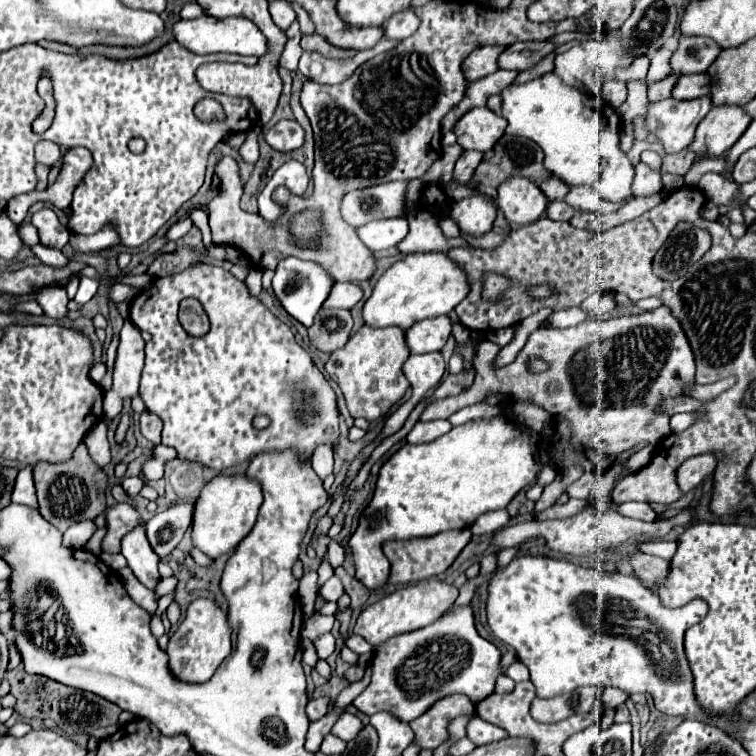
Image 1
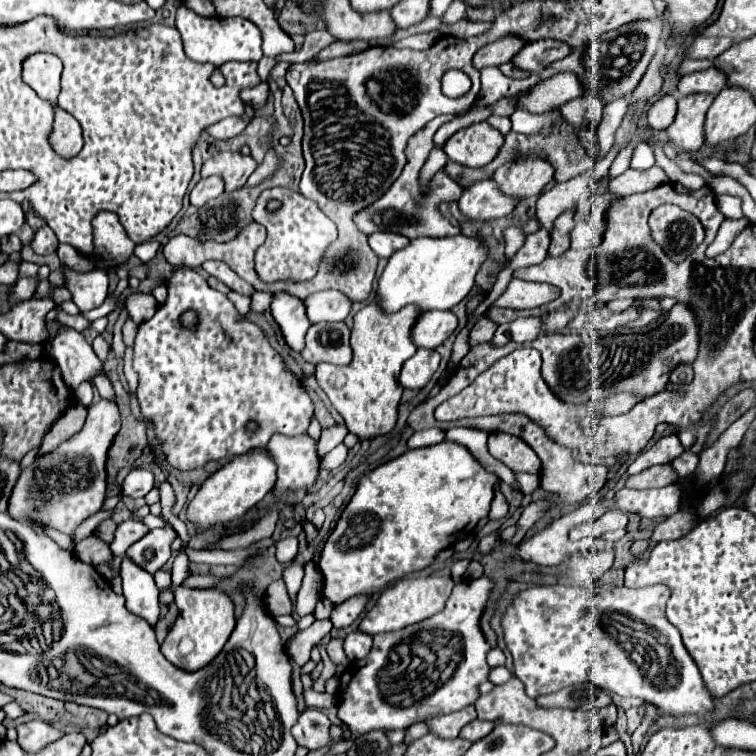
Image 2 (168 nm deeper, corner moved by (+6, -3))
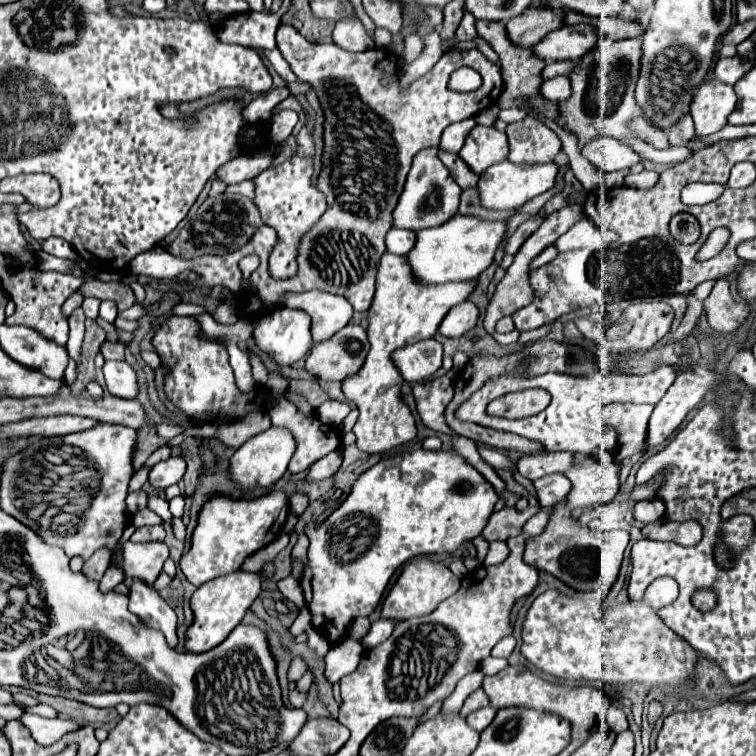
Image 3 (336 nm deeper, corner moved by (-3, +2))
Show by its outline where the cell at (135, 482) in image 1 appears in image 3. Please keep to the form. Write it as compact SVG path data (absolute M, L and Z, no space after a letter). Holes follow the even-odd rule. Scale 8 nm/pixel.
M173 455L161 463L157 463L151 473L149 473L149 481L151 485L155 485L157 489L165 489L173 483L177 483L185 473L185 459L181 455Z

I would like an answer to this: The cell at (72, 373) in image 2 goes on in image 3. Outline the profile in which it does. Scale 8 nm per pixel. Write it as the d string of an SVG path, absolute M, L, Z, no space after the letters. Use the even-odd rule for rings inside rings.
M105 361L103 365L107 389L121 399L135 399L139 393L137 373L125 361Z

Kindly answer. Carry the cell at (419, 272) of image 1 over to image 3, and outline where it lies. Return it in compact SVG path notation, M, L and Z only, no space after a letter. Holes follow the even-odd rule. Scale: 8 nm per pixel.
M459 213L443 225L427 227L417 233L417 243L407 255L413 275L421 283L449 283L449 281L477 279L479 273L493 263L493 255L505 237L505 231L507 221L485 221L479 217Z

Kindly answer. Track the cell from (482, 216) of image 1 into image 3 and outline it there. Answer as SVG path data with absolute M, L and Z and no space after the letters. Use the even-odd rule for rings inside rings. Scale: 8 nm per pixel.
M501 161L497 165L491 165L481 177L479 177L479 193L481 203L487 209L517 209L525 205L529 199L553 189L555 179L559 173L557 163L547 165L515 165L511 161Z

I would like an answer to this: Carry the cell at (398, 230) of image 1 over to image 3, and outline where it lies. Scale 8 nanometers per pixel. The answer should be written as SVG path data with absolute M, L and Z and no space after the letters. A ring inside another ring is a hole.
M391 229L387 233L387 251L395 255L407 255L415 245L415 231Z

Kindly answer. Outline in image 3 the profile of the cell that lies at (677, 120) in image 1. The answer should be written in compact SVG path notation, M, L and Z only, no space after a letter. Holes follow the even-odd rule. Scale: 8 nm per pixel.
M705 81L691 103L691 117L699 137L717 133L727 125L727 117L737 105L737 95L731 85L719 81Z

